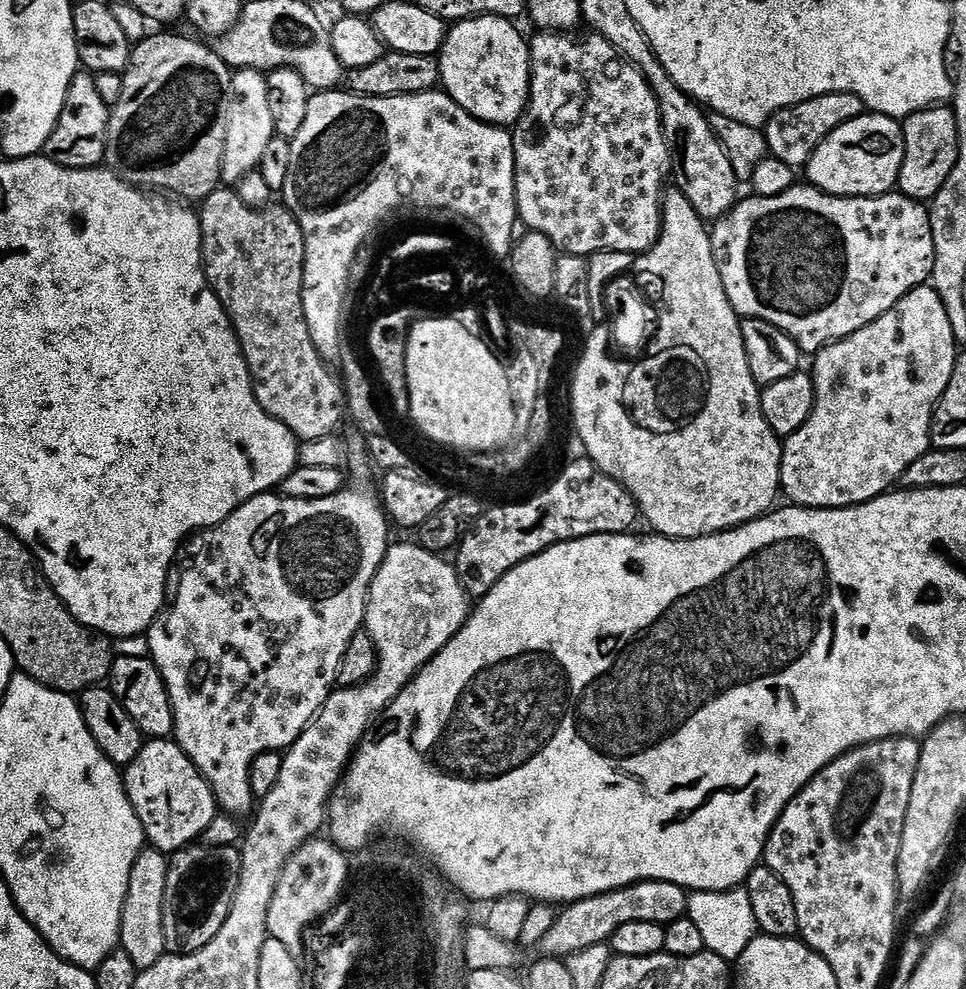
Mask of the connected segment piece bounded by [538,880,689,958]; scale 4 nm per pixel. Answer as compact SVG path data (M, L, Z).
M643 880L642 883L622 887L606 894L576 900L559 911L554 926L540 939L539 951L543 955L567 958L572 954L611 939L614 930L629 922L654 922L665 926L683 919L688 910L687 891L676 883L661 880Z

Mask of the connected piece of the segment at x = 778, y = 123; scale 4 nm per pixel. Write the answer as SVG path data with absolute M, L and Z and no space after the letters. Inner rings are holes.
M849 92L822 94L818 98L810 98L806 102L798 102L798 106L790 106L786 110L778 110L764 125L762 131L771 156L778 162L786 162L786 166L800 170L808 163L812 151L825 140L838 126L850 122L854 118L865 115L866 109L862 98Z

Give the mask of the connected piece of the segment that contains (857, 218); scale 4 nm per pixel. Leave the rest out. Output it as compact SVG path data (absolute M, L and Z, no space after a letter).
M800 182L790 190L786 190L777 196L757 196L752 194L749 197L749 200L741 199L725 216L720 217L719 220L711 225L710 235L712 237L714 258L718 262L718 274L722 274L722 286L726 290L726 298L730 298L730 302L734 306L737 316L749 320L765 320L774 326L778 326L778 330L782 330L786 334L790 334L790 338L794 338L794 342L799 346L801 353L808 354L809 352L809 354L815 354L822 351L827 344L833 344L842 338L846 338L850 334L854 334L858 330L862 330L862 326L870 326L870 322L882 318L882 314L886 314L886 310L894 307L903 296L910 294L910 290L925 287L932 279L932 271L934 270L934 234L930 230L930 214L928 213L928 208L919 200L912 200L908 196L901 196L899 191L893 190L887 192L885 196L832 196L829 192L822 191L821 188L814 188L807 183Z

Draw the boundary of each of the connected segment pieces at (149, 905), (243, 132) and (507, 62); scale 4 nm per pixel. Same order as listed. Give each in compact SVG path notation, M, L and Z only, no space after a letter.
M148 846L138 854L134 870L130 870L130 886L126 890L126 902L122 906L119 947L130 954L130 962L134 962L138 970L153 968L168 952L162 926L162 902L166 894L168 861L169 857L165 853Z
M237 68L232 73L230 118L226 118L226 146L222 150L220 171L225 185L235 186L246 174L257 171L270 138L277 136L275 116L269 107L267 80L267 75L259 68Z
M473 16L470 20L457 20L447 29L444 45L440 48L440 84L449 98L458 102L462 110L487 124L512 126L528 105L528 91L532 81L532 63L528 53L529 41L515 28L511 19L503 16Z

